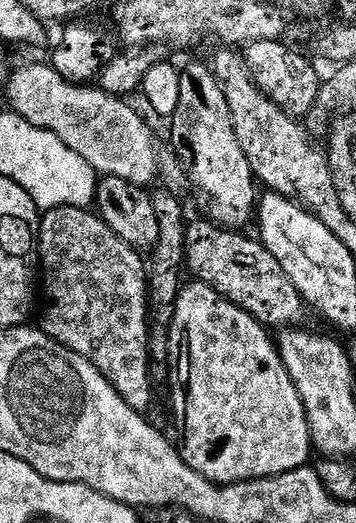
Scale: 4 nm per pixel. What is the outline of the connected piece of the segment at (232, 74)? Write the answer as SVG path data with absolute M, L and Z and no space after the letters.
M226 46L214 56L212 71L218 85L224 90L224 98L228 98L228 110L232 114L232 122L236 130L236 138L248 158L250 168L254 171L259 181L266 183L265 187L271 192L278 192L281 196L288 196L291 200L302 205L307 210L315 210L318 207L340 207L340 194L336 194L336 186L332 182L332 170L327 153L322 152L310 141L306 133L305 123L299 122L295 117L289 116L276 102L272 102L256 86L251 78L246 65L245 55L233 47Z

